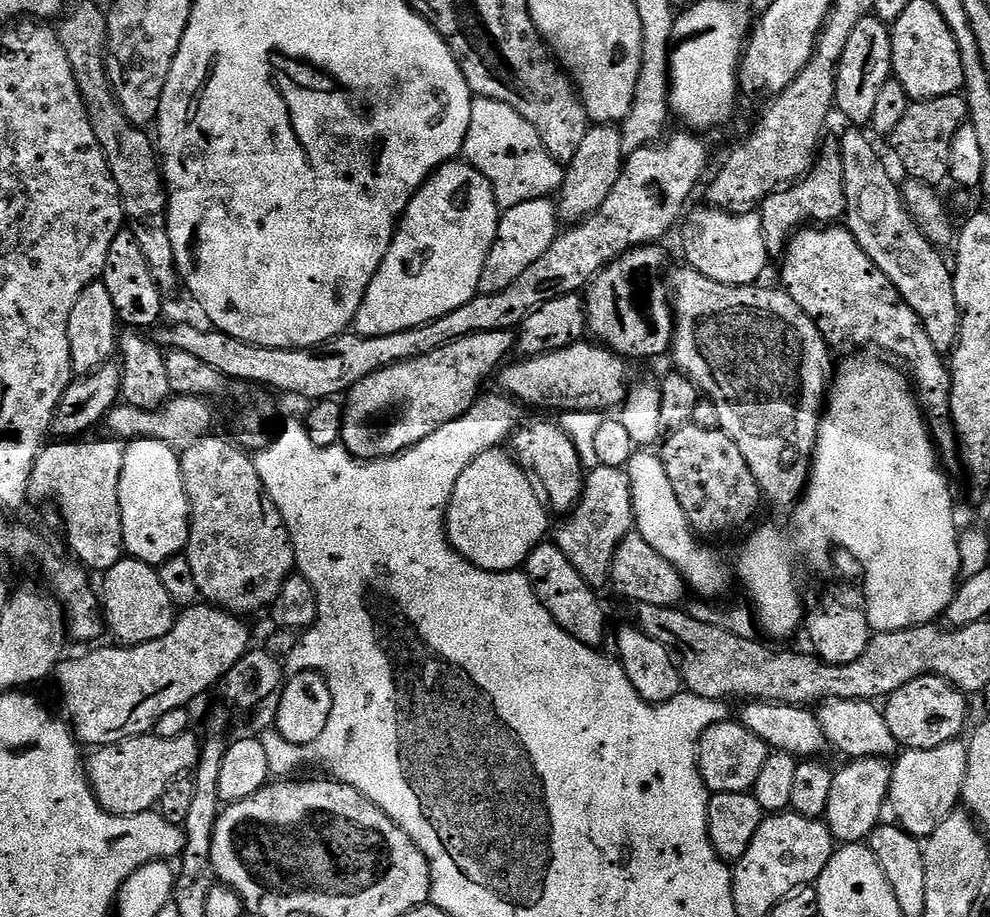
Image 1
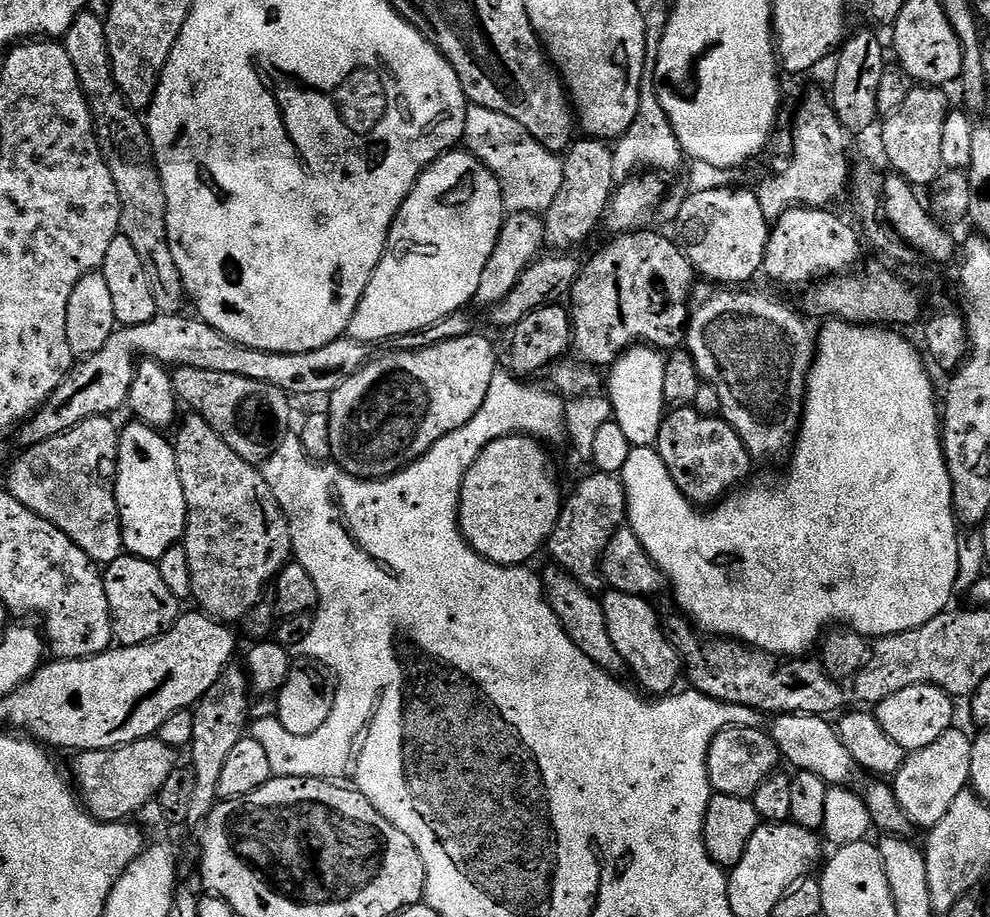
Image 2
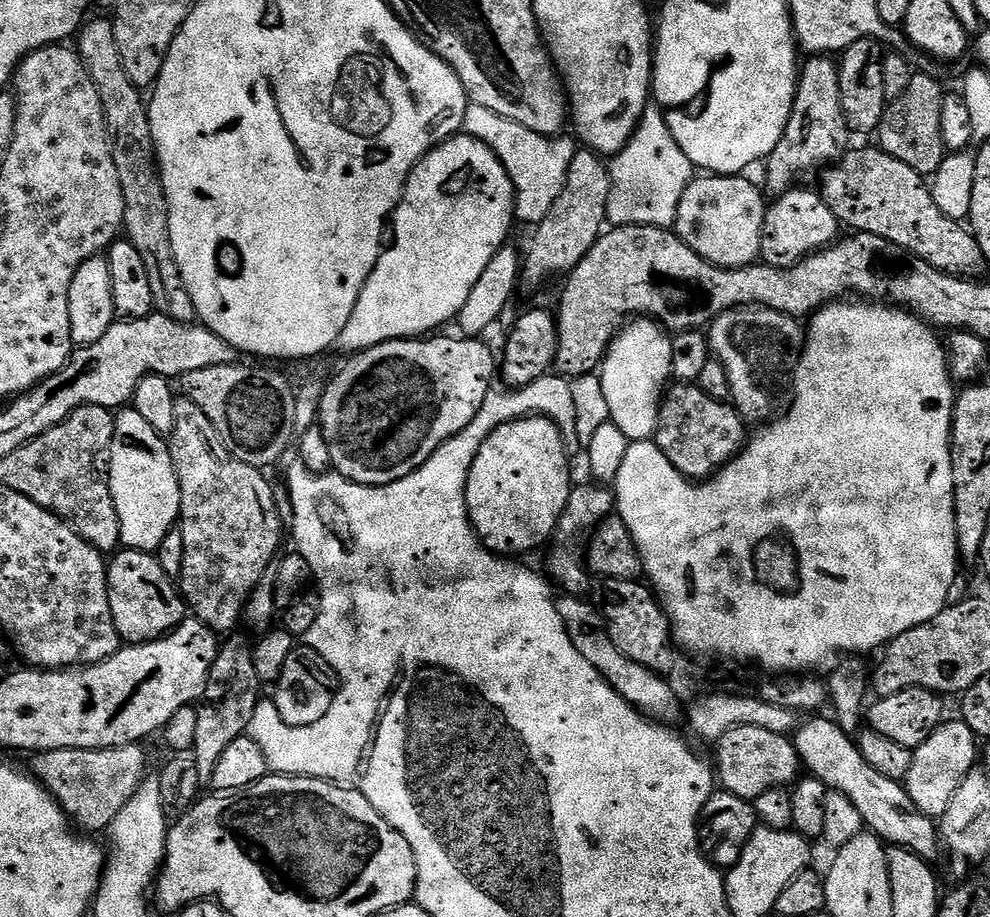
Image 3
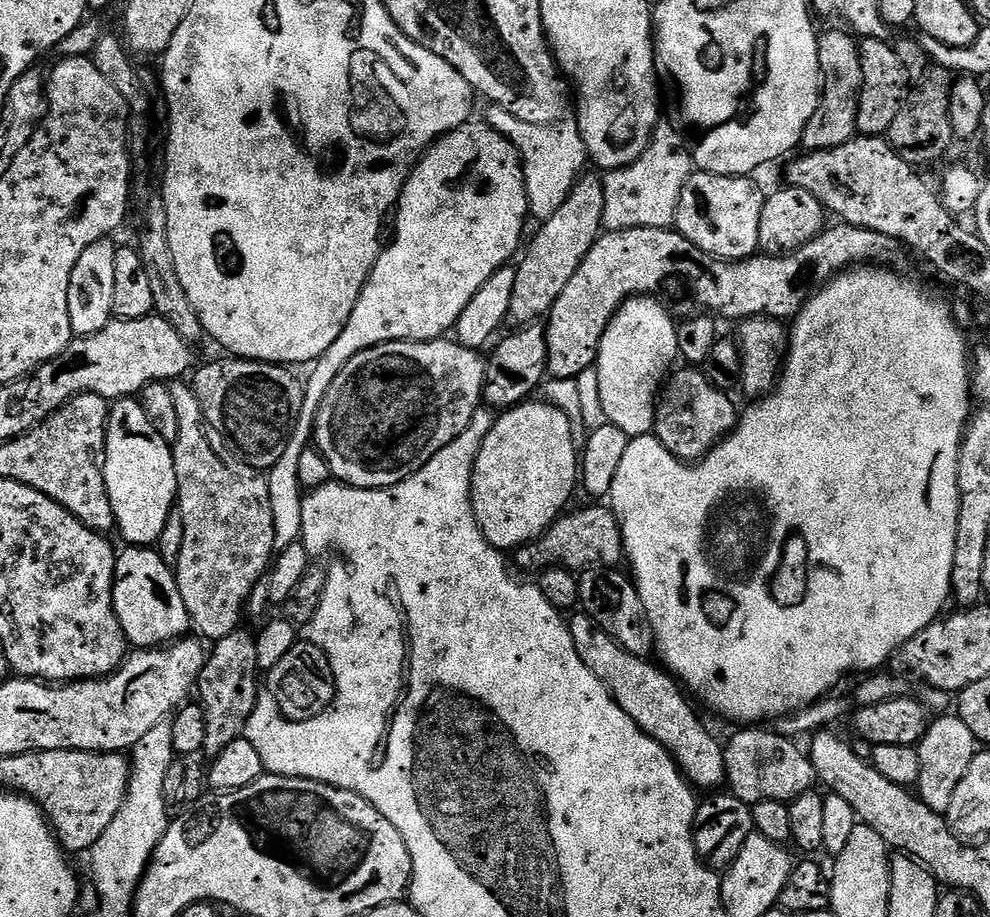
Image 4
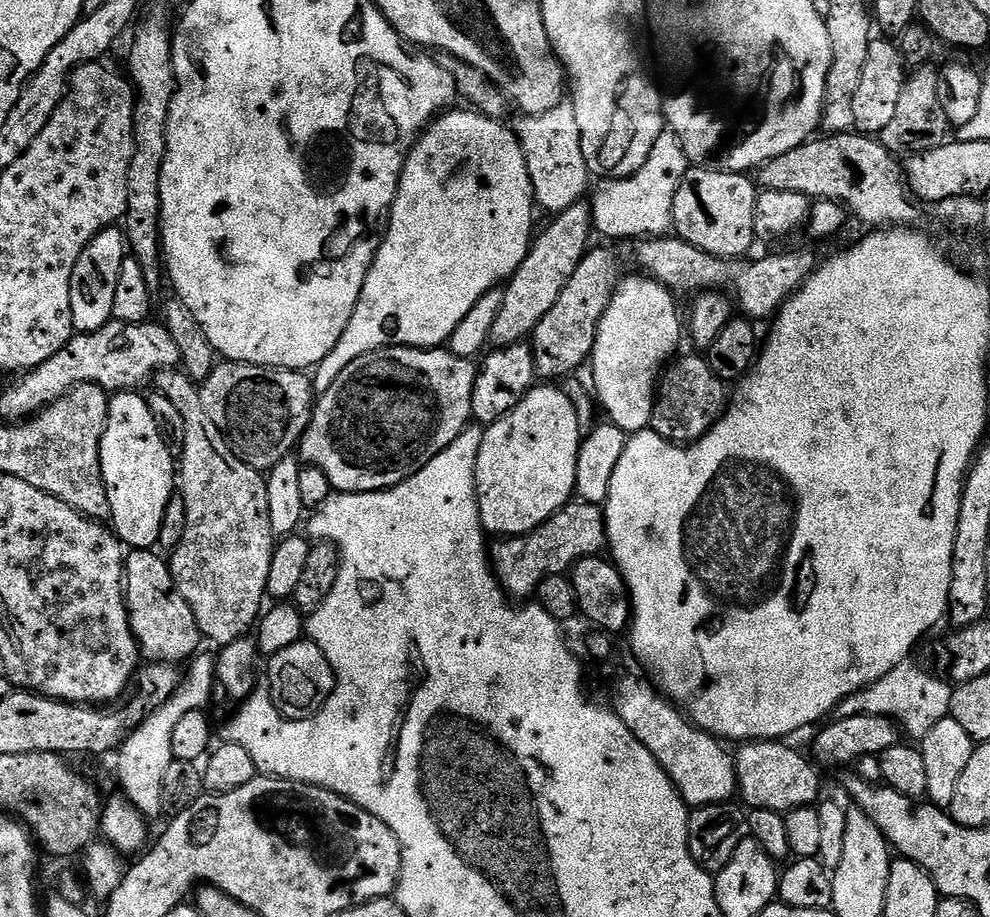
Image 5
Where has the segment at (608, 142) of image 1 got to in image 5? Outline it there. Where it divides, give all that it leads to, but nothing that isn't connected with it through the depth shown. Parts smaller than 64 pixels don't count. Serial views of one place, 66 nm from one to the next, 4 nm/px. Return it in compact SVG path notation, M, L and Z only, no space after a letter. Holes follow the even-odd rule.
M591 203L570 206L570 210L555 213L549 220L552 221L545 226L544 233L533 239L522 266L518 266L516 273L503 285L502 310L498 310L491 339L496 348L523 344L531 337L538 322L546 318L554 302L558 302L562 290L566 290L566 282L570 282L574 270L578 270L578 262L582 262L593 243Z

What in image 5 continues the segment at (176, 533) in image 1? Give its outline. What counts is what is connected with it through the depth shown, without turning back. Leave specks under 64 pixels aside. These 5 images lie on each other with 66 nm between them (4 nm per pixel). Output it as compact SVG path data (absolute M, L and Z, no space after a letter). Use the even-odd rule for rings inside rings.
M139 391L117 392L109 399L108 402L108 421L106 422L106 430L102 434L102 442L100 443L100 465L102 466L102 478L106 482L106 494L110 502L111 527L117 536L120 537L120 543L132 550L152 550L160 543L160 531L162 530L162 518L166 514L166 506L170 502L170 498L178 488L178 464L174 459L173 449L162 438L162 434L158 430L158 422L154 422L154 414L152 407L149 406L147 399Z

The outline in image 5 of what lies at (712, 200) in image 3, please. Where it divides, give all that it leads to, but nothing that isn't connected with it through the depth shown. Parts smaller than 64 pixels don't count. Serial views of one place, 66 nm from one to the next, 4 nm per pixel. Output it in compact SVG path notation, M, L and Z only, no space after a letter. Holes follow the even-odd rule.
M692 166L682 178L678 186L678 194L674 194L674 210L672 211L672 226L675 235L693 244L695 248L700 248L704 252L709 252L711 256L722 256L725 258L740 258L748 252L756 240L754 230L754 206L758 188L755 183L748 181L747 175L738 172L721 172L707 166Z

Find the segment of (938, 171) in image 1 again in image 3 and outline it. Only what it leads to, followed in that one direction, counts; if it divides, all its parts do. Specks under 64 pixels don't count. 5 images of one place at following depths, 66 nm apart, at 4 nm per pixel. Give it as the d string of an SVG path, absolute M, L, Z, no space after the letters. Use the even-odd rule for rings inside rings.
M932 74L913 75L910 86L897 100L891 101L884 110L884 117L878 129L879 147L886 154L906 162L910 170L928 178L942 166L946 157L944 139L942 138L942 106L946 91Z

